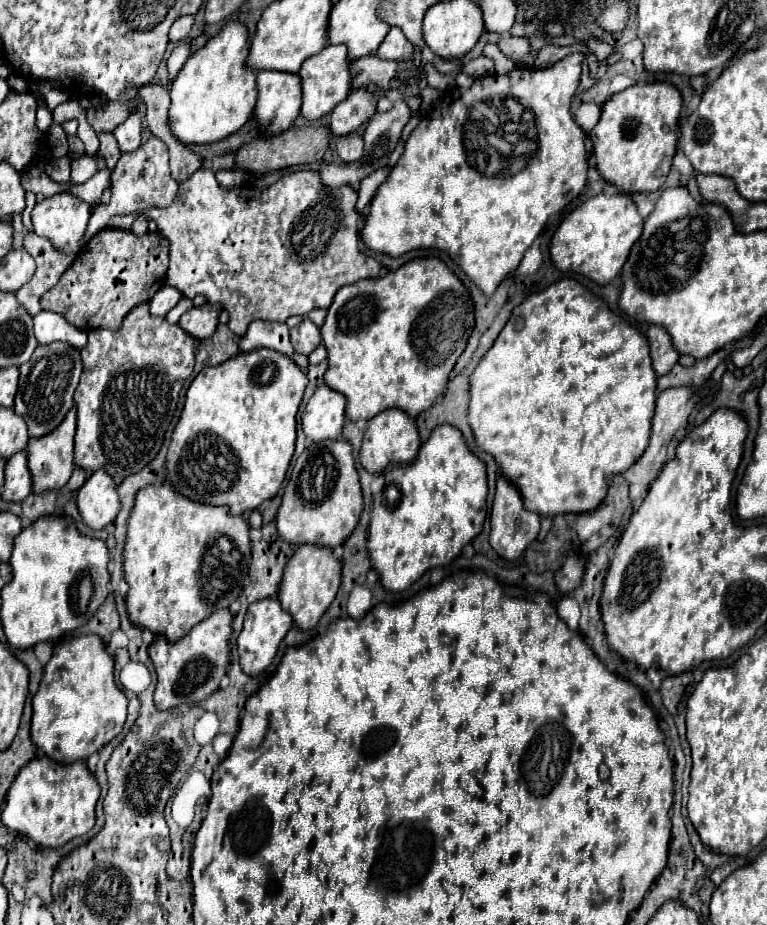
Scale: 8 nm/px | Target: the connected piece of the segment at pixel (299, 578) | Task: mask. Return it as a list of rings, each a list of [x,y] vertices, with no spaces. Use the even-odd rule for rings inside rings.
[[[316,544],[298,546],[294,556],[290,558],[290,564],[286,564],[278,600],[280,600],[282,608],[288,614],[292,614],[296,628],[310,630],[318,624],[320,616],[328,610],[332,600],[336,598],[340,582],[342,582],[342,562],[338,558],[334,558],[330,548],[316,546]]]

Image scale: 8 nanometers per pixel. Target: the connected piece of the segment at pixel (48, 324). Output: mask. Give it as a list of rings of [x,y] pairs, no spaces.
[[[40,312],[34,316],[34,334],[40,344],[50,342],[68,342],[74,348],[86,346],[86,332],[74,328],[64,316],[58,316],[54,312]]]

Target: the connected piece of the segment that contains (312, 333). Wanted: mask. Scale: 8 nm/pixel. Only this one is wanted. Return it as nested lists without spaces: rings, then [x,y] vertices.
[[[304,318],[300,322],[300,326],[290,330],[290,340],[292,340],[292,346],[296,352],[310,354],[322,342],[320,328],[310,318]]]

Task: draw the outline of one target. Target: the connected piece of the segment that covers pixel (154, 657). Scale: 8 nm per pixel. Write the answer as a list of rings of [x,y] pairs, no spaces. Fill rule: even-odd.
[[[224,608],[212,612],[212,616],[202,620],[202,624],[196,624],[178,642],[168,642],[164,636],[156,636],[148,652],[158,674],[154,702],[160,710],[170,710],[182,704],[198,704],[220,688],[220,680],[230,664],[230,634],[232,612]]]

